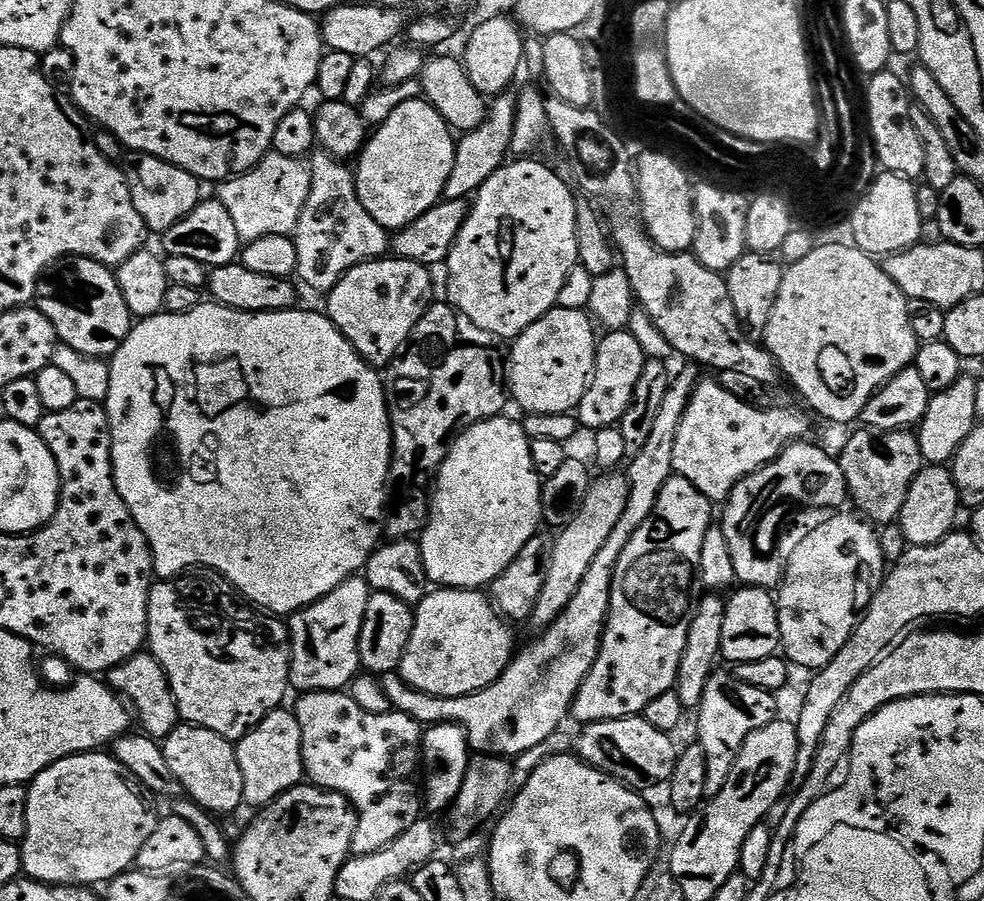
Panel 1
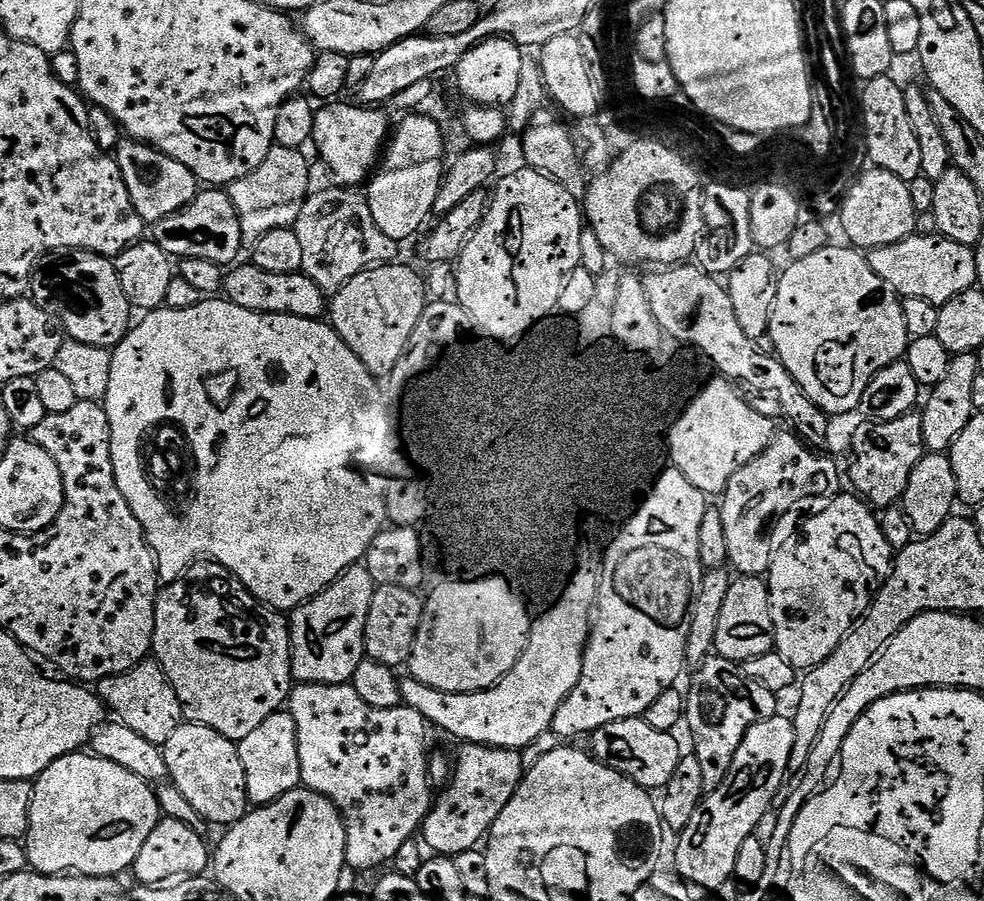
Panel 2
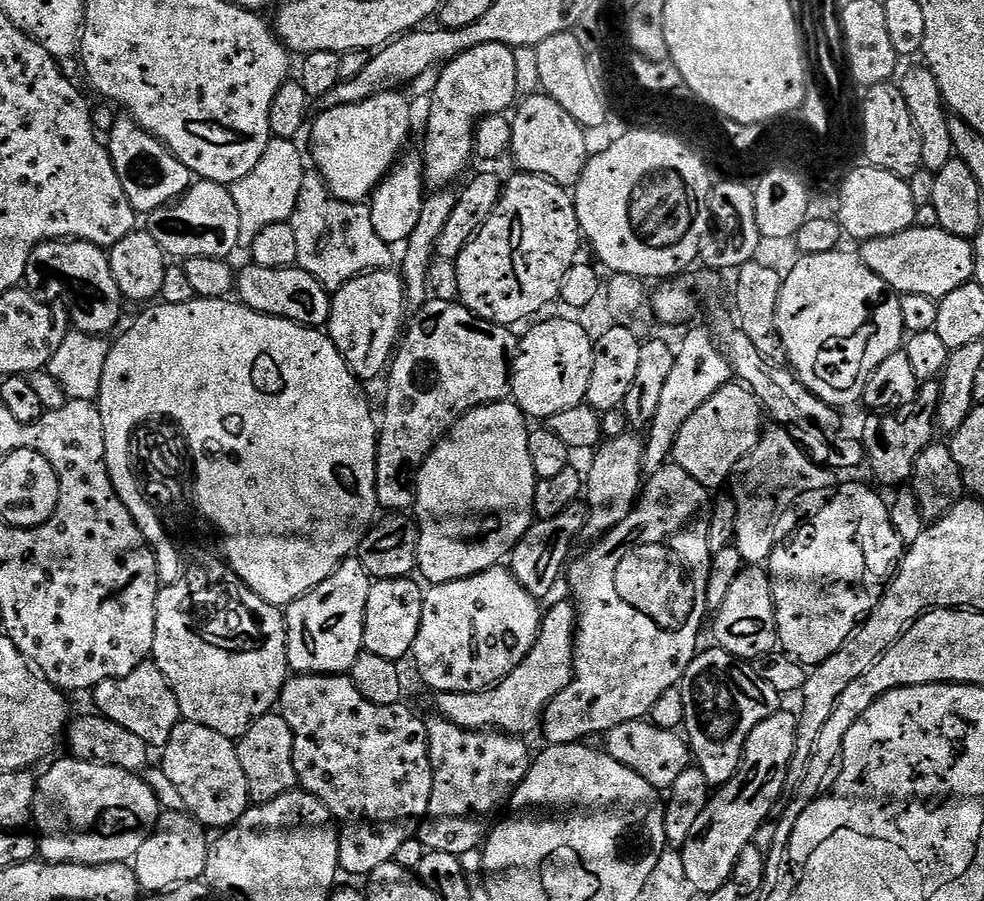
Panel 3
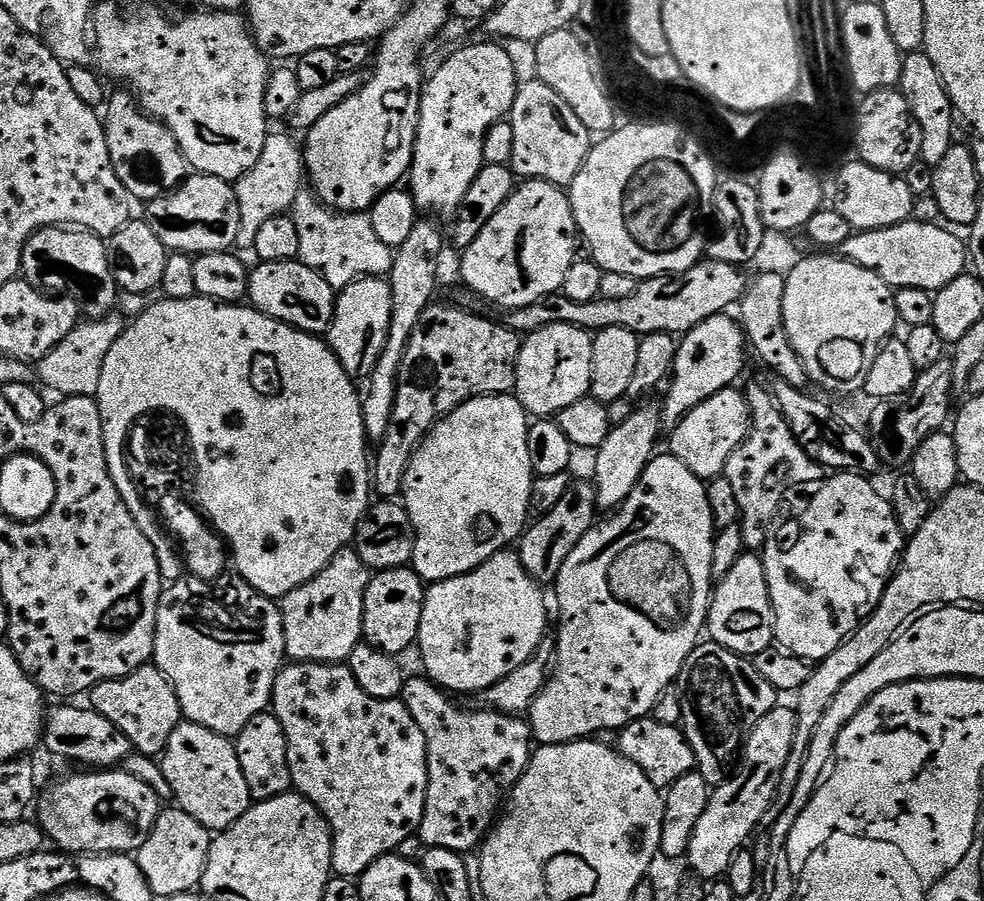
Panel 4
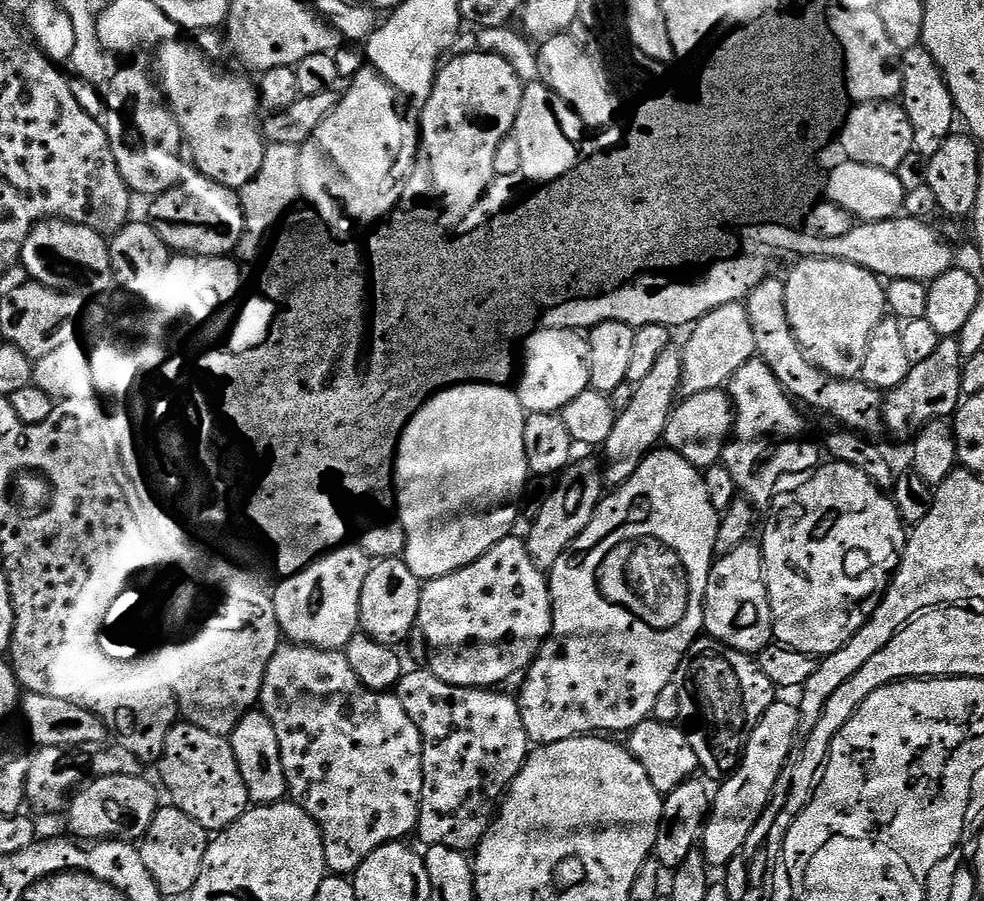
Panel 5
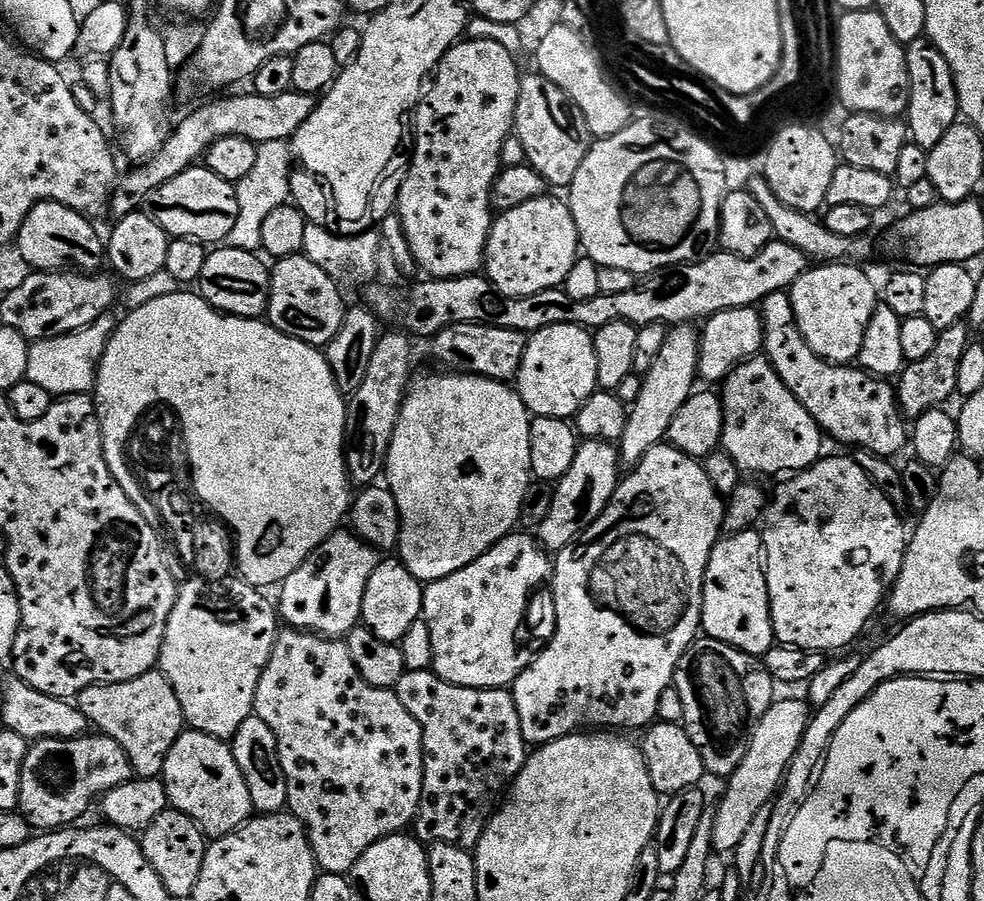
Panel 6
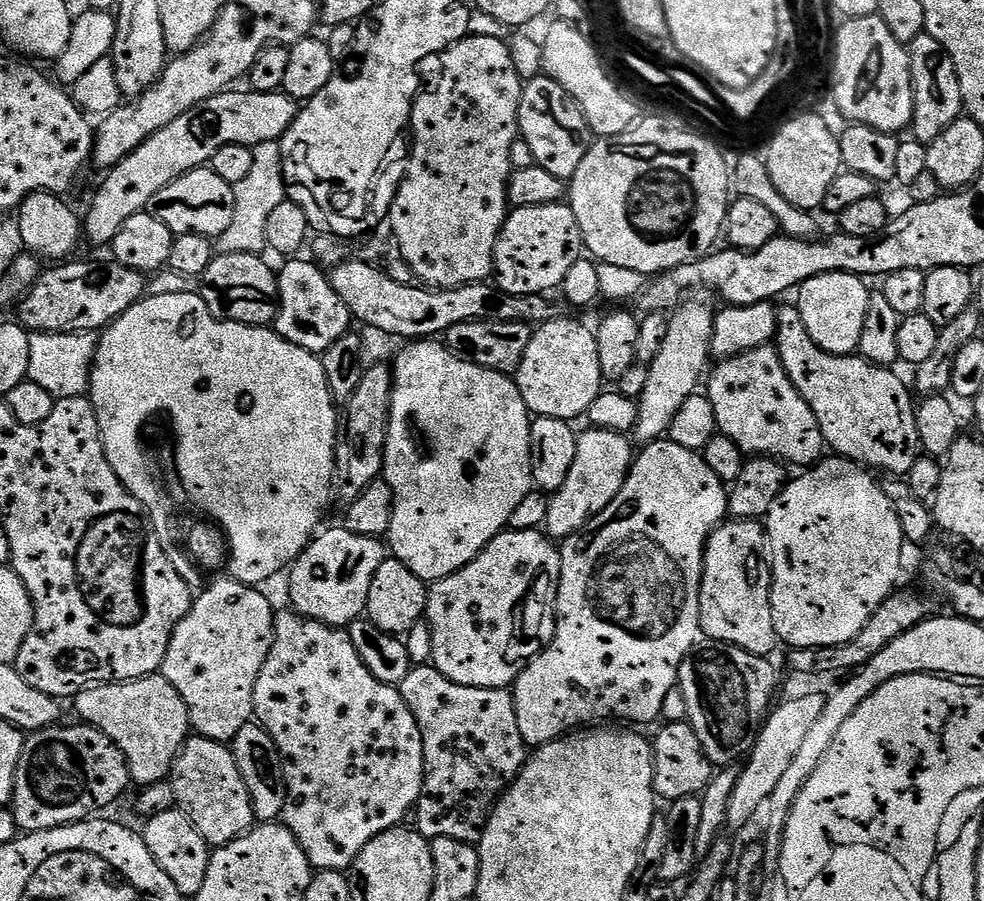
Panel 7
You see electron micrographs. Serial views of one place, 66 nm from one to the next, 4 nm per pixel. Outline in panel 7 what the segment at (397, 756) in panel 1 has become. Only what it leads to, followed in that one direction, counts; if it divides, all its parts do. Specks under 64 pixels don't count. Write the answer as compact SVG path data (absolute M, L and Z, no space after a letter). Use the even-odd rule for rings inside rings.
M295 610L288 612L277 611L274 622L274 642L270 646L270 654L258 674L258 682L254 686L254 702L252 710L255 723L265 728L274 738L274 746L278 746L280 757L284 760L284 777L288 787L288 801L284 807L282 823L298 838L298 846L306 854L313 869L321 872L344 872L351 869L353 862L362 854L364 847L375 836L386 830L403 825L409 819L410 813L415 809L420 797L424 794L424 747L422 734L418 730L418 722L414 722L414 714L406 706L399 687L382 682L366 670L366 662L354 650L354 642L350 642L344 628L334 628L330 624L323 624L300 615Z

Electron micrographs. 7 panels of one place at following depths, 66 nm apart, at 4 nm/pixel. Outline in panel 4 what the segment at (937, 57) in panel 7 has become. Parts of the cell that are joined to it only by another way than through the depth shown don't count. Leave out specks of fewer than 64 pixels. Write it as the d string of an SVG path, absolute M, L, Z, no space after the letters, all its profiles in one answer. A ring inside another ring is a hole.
M923 50L909 52L904 56L898 90L904 95L906 102L910 102L910 110L922 130L920 160L934 169L952 149L954 143L952 131L956 128L958 116L953 109L950 94L942 82L942 74L938 74L938 66L934 66L934 62L930 62L927 52Z

